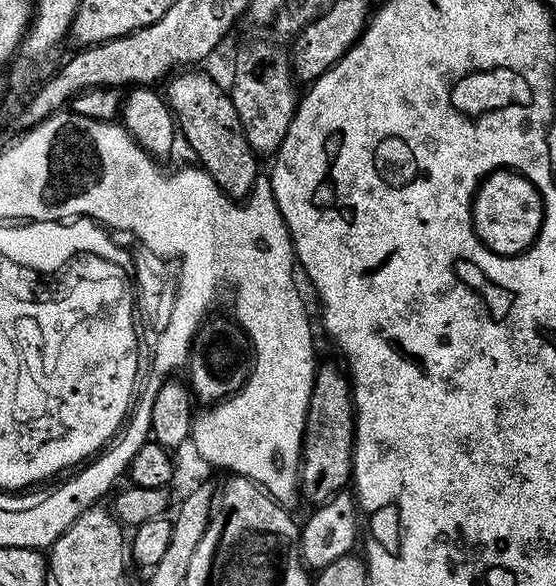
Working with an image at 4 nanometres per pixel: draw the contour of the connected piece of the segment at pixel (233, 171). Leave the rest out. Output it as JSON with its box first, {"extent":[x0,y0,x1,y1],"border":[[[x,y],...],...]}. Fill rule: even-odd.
{"extent":[165,68,259,201],"border":[[[191,68],[186,72],[176,73],[166,83],[166,86],[168,85],[167,92],[165,91],[166,103],[171,107],[171,113],[175,115],[182,139],[184,136],[190,148],[201,160],[202,169],[227,197],[235,201],[244,201],[259,177],[258,157],[246,140],[230,93],[224,87],[222,90],[209,75],[198,74],[195,70],[198,69]]]}

